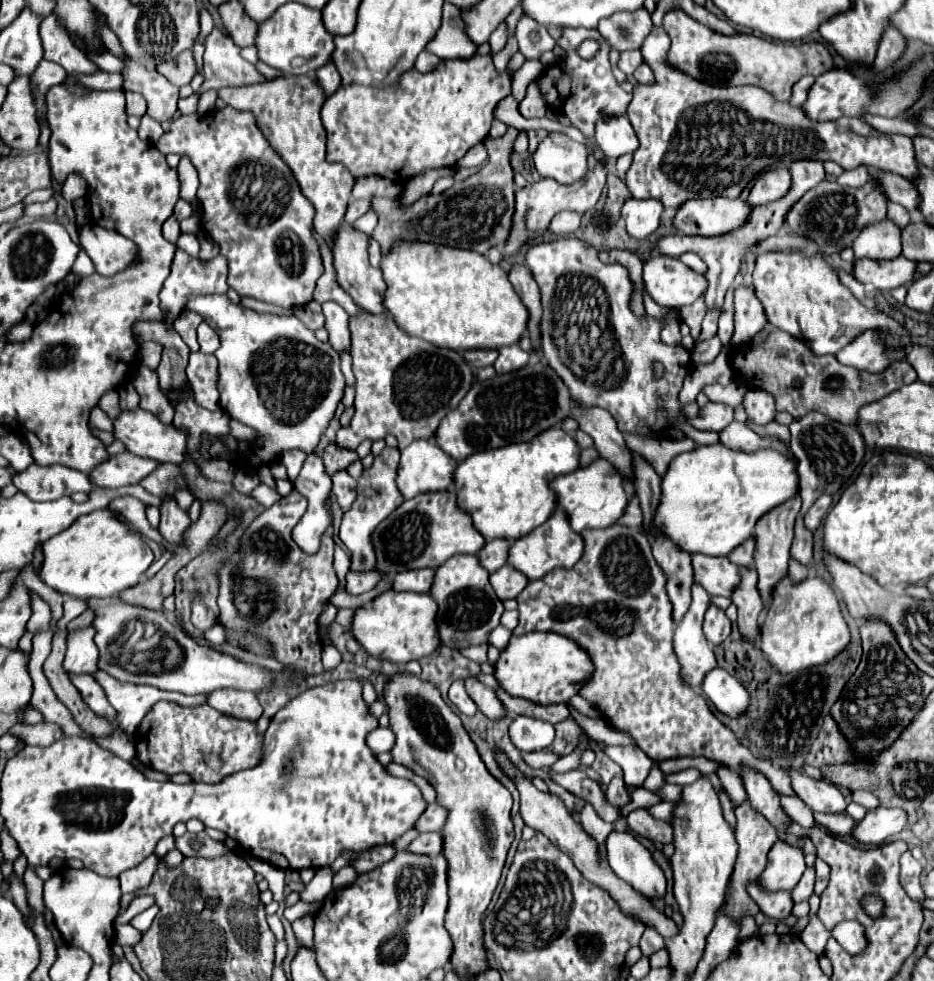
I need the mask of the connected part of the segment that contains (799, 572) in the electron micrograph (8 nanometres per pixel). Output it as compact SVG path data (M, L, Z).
M795 559L789 560L788 574L794 583L803 581L808 576L808 568Z

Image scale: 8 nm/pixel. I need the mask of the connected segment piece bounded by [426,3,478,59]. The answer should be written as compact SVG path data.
M444 3L442 27L436 37L426 45L426 49L440 59L456 59L456 57L472 57L476 53L476 45L468 43L468 35L464 35L464 19L460 19L460 7L452 3Z

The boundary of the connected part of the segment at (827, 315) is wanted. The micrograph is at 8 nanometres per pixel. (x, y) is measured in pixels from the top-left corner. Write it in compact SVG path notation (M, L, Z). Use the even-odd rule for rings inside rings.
M766 251L766 253L758 253L756 257L756 267L754 267L754 291L756 297L762 301L766 317L772 325L776 325L778 329L796 335L798 339L804 339L810 349L814 351L814 355L836 355L844 345L848 345L854 337L858 337L860 333L864 333L866 329L882 329L882 331L892 331L892 335L900 337L902 341L906 341L908 345L912 343L910 333L892 317L888 317L886 313L878 311L878 309L870 309L866 305L862 305L842 283L838 277L838 271L826 261L826 257L822 253L816 253L812 257L806 257L800 251Z

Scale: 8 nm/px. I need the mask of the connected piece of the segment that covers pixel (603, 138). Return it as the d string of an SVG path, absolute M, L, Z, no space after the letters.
M608 117L596 123L596 143L606 157L618 159L620 155L634 153L638 137L626 117Z

